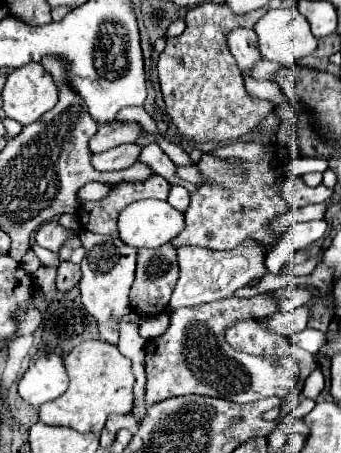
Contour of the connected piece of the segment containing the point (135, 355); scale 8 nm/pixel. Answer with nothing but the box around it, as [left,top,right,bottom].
[119,321,145,419]

